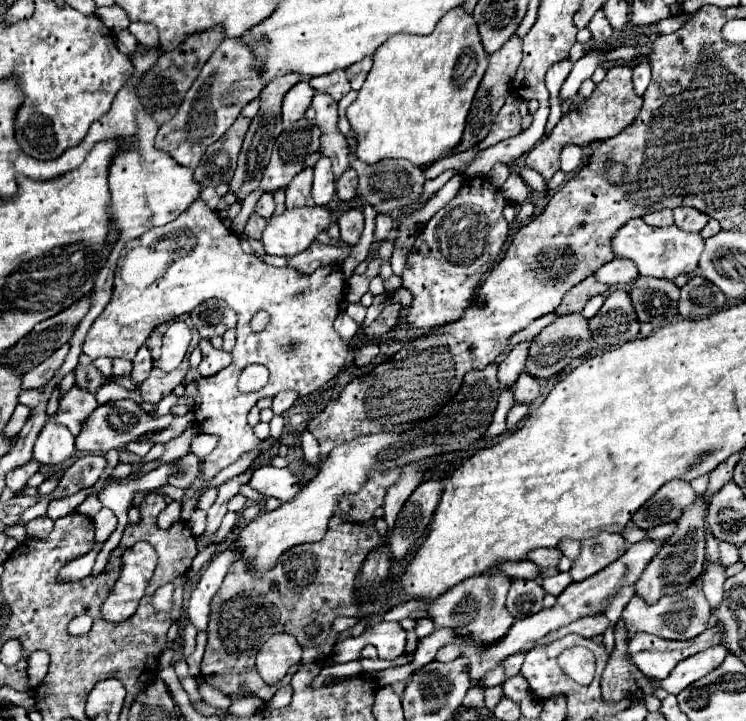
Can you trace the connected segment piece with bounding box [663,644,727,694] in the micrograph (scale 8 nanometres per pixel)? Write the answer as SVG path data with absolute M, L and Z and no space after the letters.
M723 644L697 652L695 656L683 660L681 664L677 664L673 668L673 672L663 680L663 690L667 690L669 694L679 694L691 682L703 678L705 674L709 674L711 670L721 666L725 656L727 656L727 648Z

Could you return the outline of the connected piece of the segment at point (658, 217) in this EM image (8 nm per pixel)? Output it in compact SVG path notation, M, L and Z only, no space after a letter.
M657 210L657 212L643 216L643 220L649 226L671 226L673 224L673 212L671 210Z

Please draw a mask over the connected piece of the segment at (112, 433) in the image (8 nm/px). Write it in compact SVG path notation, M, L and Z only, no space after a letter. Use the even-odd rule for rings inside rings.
M115 400L115 402L107 402L95 408L95 412L91 412L91 416L83 422L81 432L75 438L77 450L83 452L91 452L91 454L99 454L99 452L107 452L111 448L121 448L123 444L137 440L139 436L143 436L145 432L153 430L153 418L143 412L133 400Z

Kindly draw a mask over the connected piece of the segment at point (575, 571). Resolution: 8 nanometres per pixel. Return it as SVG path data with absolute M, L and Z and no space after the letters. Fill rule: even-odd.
M599 532L597 536L581 542L579 560L573 562L569 574L573 576L573 580L585 580L623 556L623 552L627 550L625 546L629 546L629 542L625 544L625 538L621 534Z

